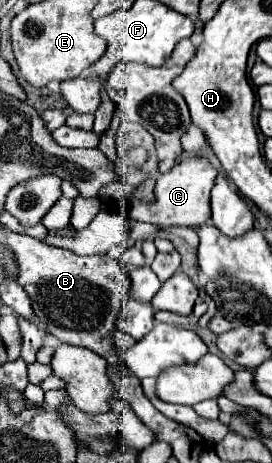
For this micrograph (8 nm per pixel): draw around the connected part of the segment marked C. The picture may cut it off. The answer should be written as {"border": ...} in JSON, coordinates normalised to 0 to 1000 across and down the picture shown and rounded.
{"border":[[[688,341],[658,354],[643,354],[614,376],[592,376],[577,384],[577,402],[563,410],[570,432],[489,432],[474,449],[474,471],[511,479],[548,479],[585,488],[592,501],[614,501],[643,488],[680,492],[732,492],[732,484],[761,484],[776,471],[776,445],[768,445],[768,415],[790,397],[798,367],[754,346],[754,341]]]}

